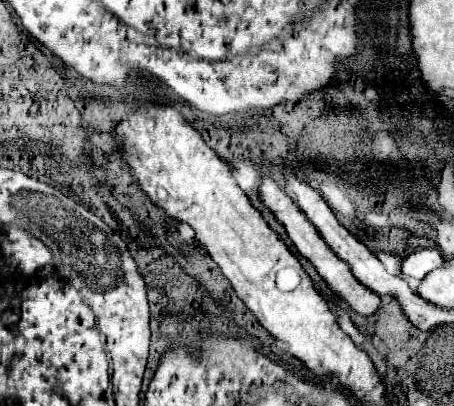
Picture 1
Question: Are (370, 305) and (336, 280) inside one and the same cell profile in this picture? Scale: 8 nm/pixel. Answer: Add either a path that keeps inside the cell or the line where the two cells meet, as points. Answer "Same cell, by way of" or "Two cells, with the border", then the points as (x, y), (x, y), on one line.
Same cell, by way of (353, 294)

